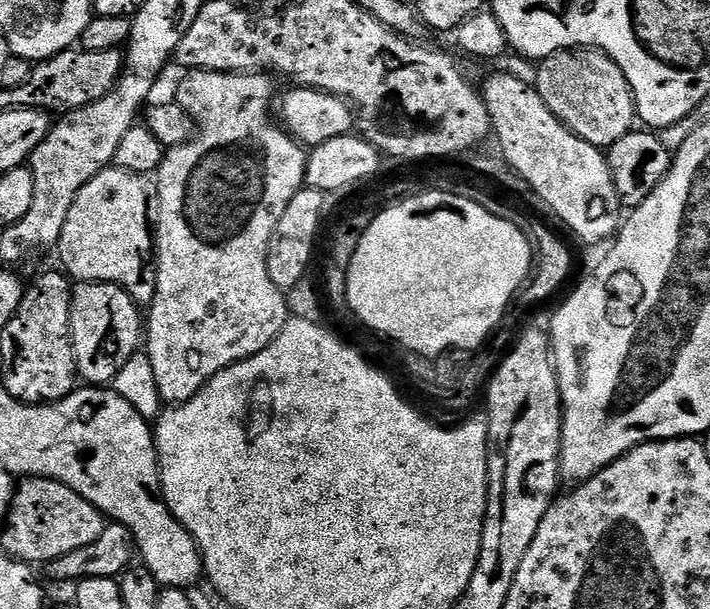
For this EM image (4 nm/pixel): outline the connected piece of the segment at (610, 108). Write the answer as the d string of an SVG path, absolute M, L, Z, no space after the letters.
M574 48L539 61L534 86L546 106L578 138L607 150L637 123L636 99L626 74L599 48Z

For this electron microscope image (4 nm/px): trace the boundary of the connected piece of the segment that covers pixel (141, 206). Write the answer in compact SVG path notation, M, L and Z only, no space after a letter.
M109 166L99 172L76 195L72 209L66 220L62 237L64 264L67 275L76 282L94 284L117 284L132 295L141 306L151 305L156 297L156 273L150 270L154 256L154 209L160 199L156 180L142 172L127 172L125 168Z

